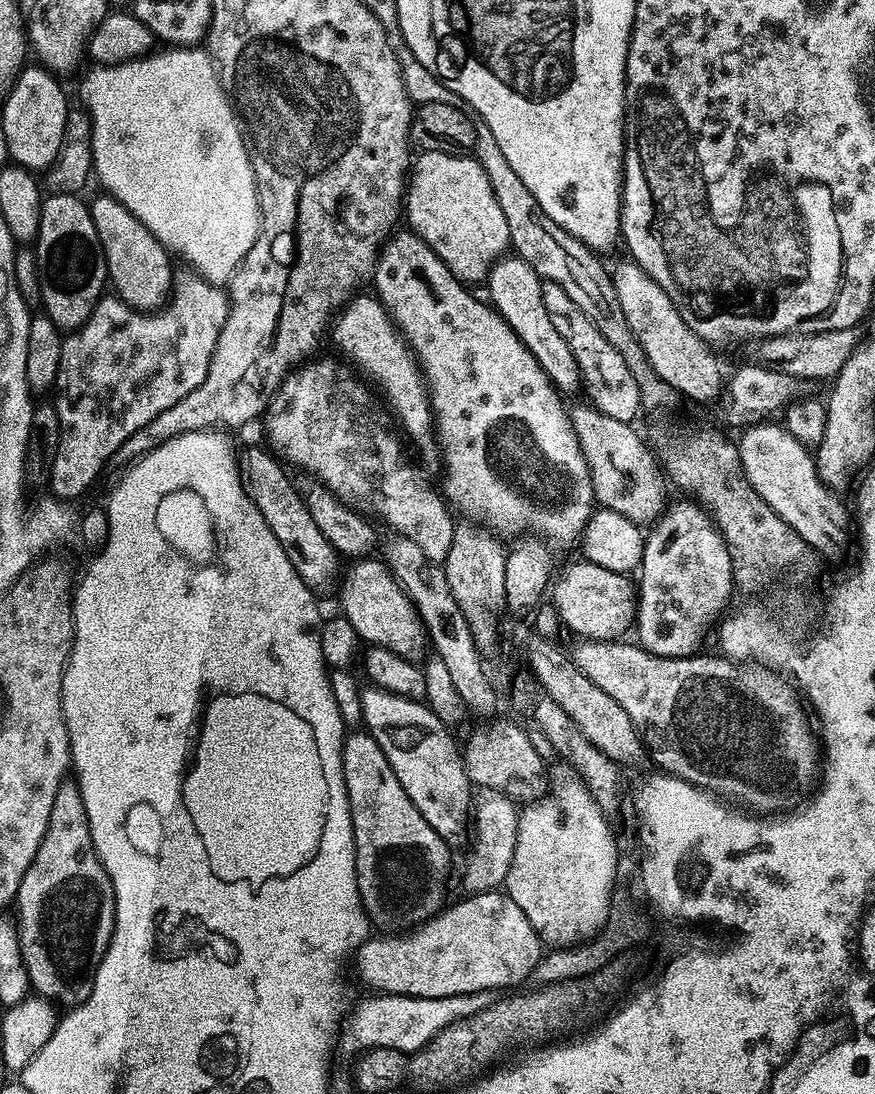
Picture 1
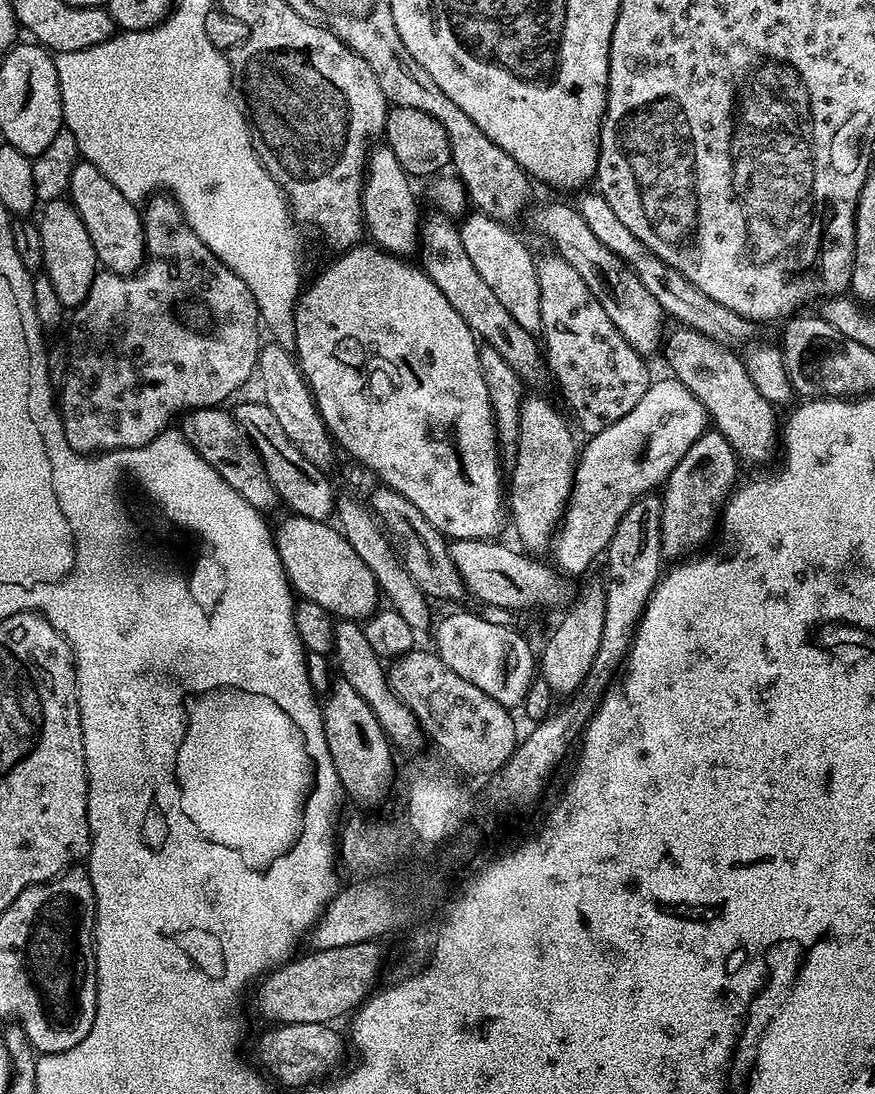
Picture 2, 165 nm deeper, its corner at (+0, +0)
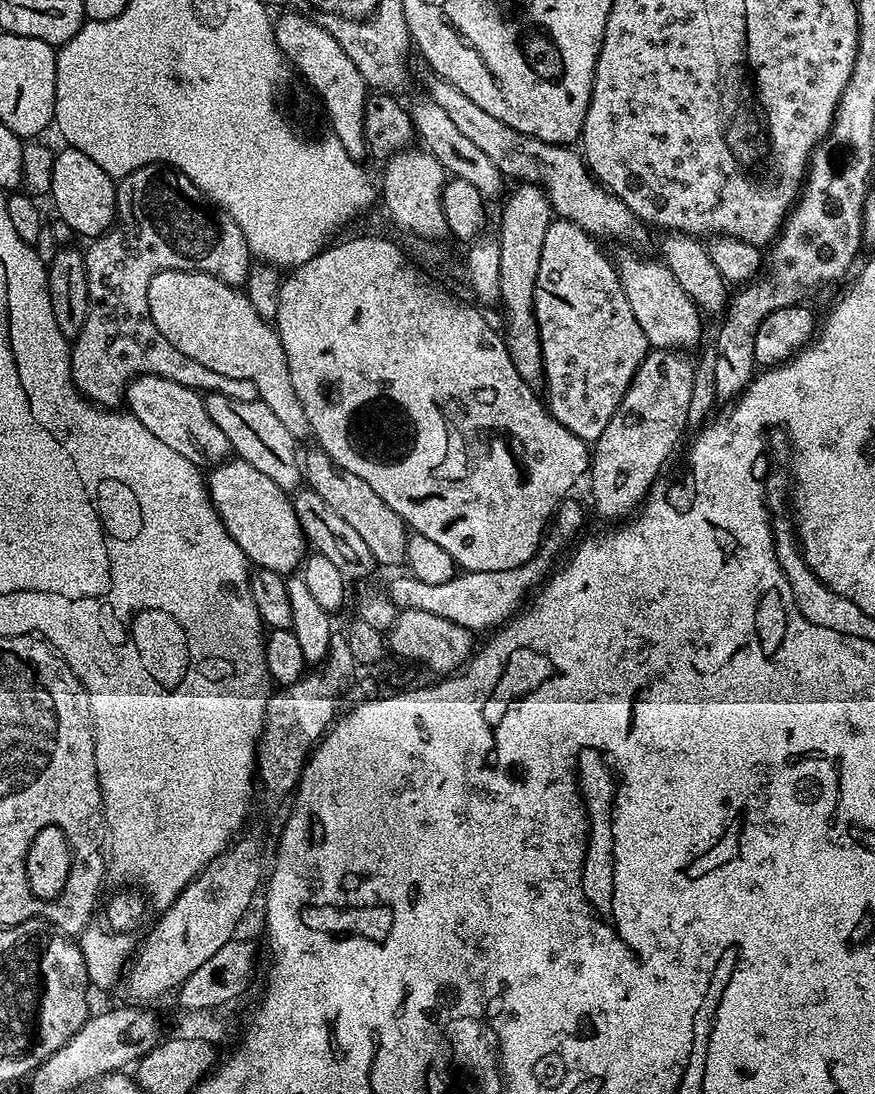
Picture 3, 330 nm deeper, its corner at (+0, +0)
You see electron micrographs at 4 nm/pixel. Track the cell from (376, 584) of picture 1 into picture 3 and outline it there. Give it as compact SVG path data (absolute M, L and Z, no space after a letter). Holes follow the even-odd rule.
M229 458L213 468L216 469L206 476L208 499L245 558L256 568L281 574L295 573L306 555L306 539L295 516L293 497L275 485L273 479L266 478L261 471L239 458Z

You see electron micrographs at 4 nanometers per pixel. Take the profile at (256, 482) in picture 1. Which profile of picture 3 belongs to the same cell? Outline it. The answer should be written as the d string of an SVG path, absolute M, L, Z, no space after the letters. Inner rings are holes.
M138 376L128 383L126 408L154 438L182 454L191 464L204 466L207 460L223 462L229 459L230 447L225 434L210 418L204 405L205 397L195 388L187 388L170 378L161 376Z

